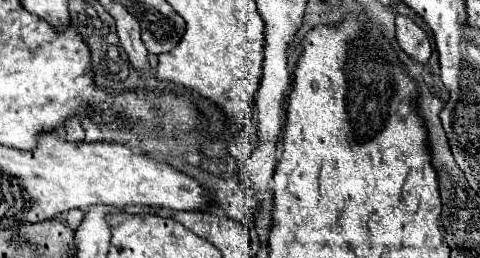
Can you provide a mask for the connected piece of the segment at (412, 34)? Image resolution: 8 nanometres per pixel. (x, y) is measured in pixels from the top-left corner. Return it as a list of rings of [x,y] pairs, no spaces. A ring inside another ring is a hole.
[[[397,16],[397,42],[403,48],[405,54],[409,54],[413,60],[425,64],[431,56],[431,42],[427,32],[415,24],[409,16]]]

